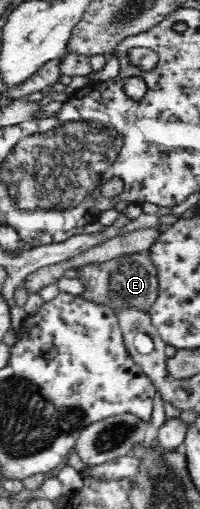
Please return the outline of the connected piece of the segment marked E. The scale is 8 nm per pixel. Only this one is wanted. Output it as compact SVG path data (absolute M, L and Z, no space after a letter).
M148 253L120 254L106 262L86 262L76 266L76 279L82 283L84 291L80 297L100 308L118 314L123 310L136 310L149 314L158 302L160 279L158 266Z

